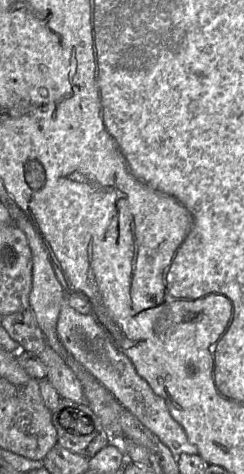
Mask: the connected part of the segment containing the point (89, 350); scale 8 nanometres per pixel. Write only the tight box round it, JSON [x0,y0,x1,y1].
[57,296,198,458]

